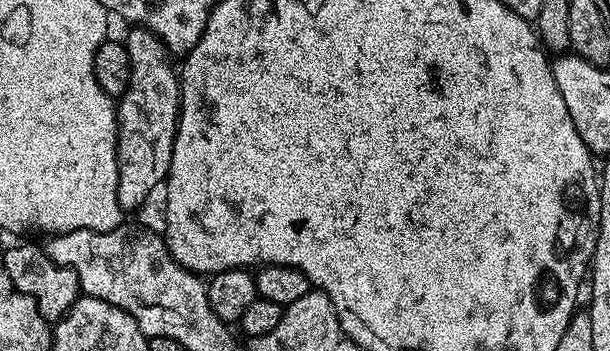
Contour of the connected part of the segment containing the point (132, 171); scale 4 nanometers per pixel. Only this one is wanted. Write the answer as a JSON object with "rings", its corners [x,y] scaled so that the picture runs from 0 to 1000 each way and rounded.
{"rings":[[[234,80],[211,83],[210,108],[202,111],[203,134],[210,142],[213,160],[213,239],[210,259],[193,285],[190,305],[190,430],[193,433],[193,581],[198,601],[223,598],[243,564],[243,550],[248,547],[249,530],[256,530],[270,516],[275,504],[275,481],[279,479],[279,456],[285,433],[285,399],[289,396],[289,353],[295,333],[295,225],[292,219],[290,191],[282,191],[284,168],[275,151],[275,140],[266,125],[266,114],[257,97],[249,97],[244,85]]]}

